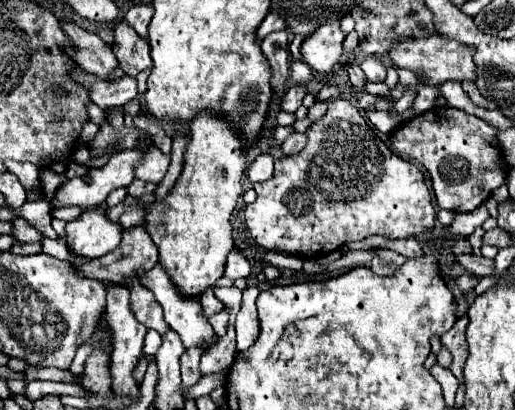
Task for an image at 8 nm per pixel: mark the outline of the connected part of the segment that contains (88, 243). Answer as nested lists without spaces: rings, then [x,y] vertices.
[[[104,206],[90,208],[80,214],[80,218],[66,224],[68,244],[78,256],[100,258],[114,248],[118,248],[122,238],[122,226],[108,218]]]

